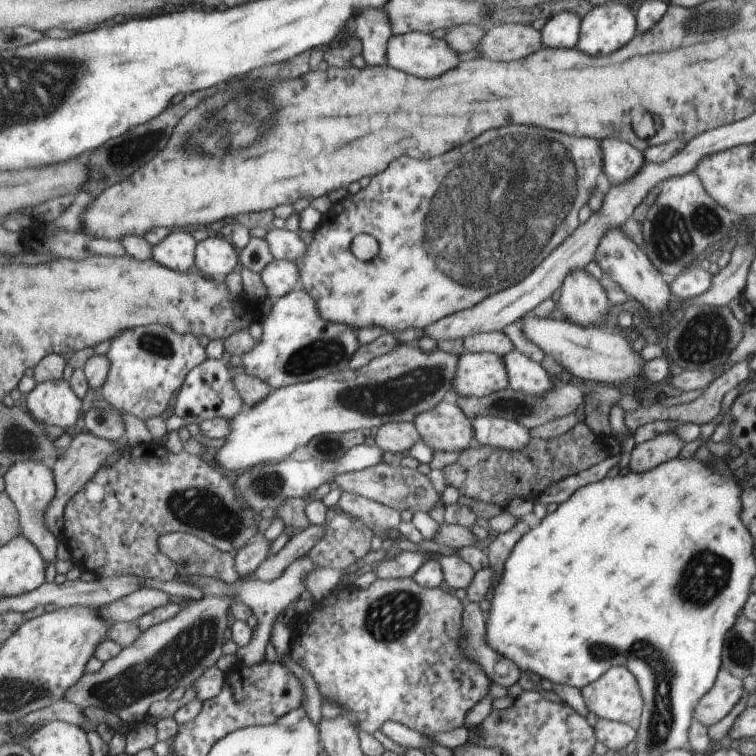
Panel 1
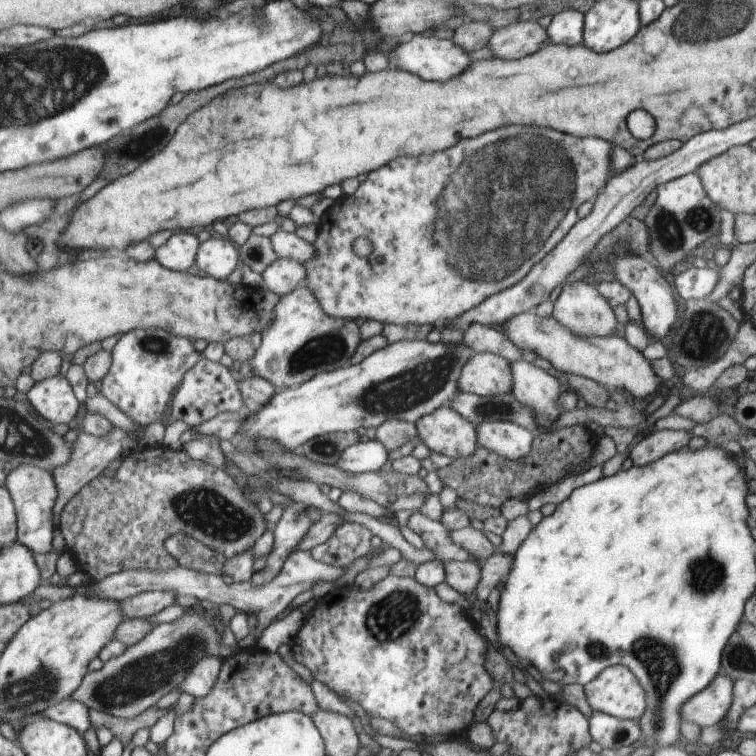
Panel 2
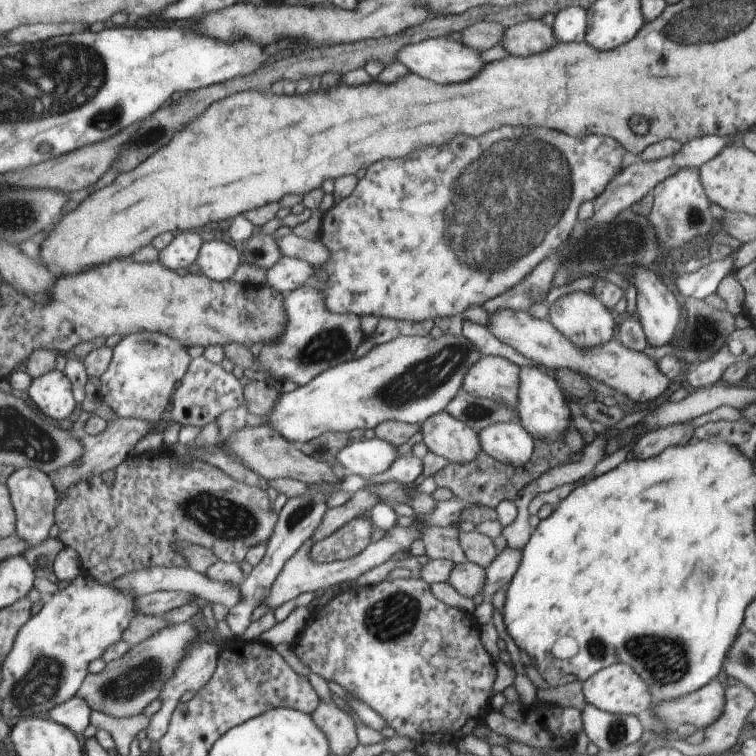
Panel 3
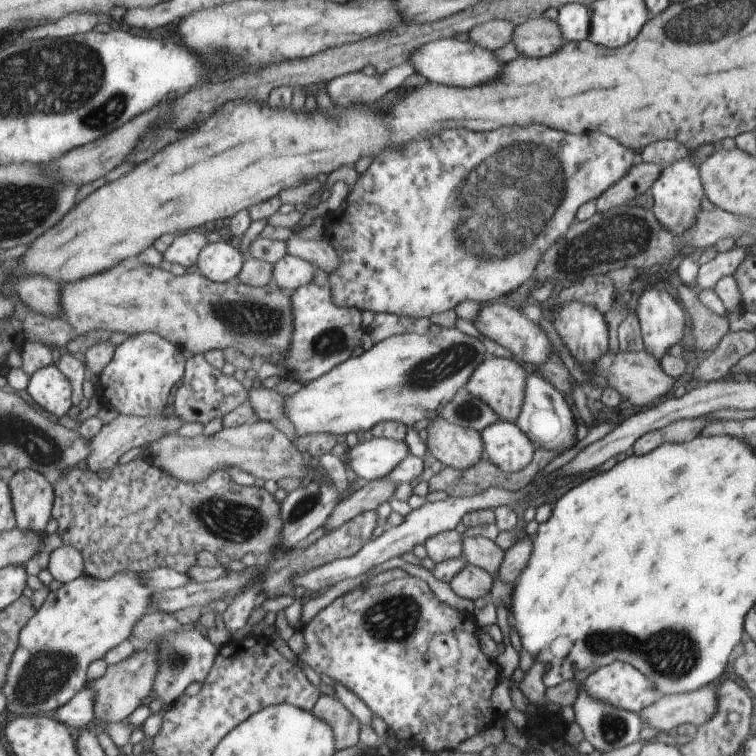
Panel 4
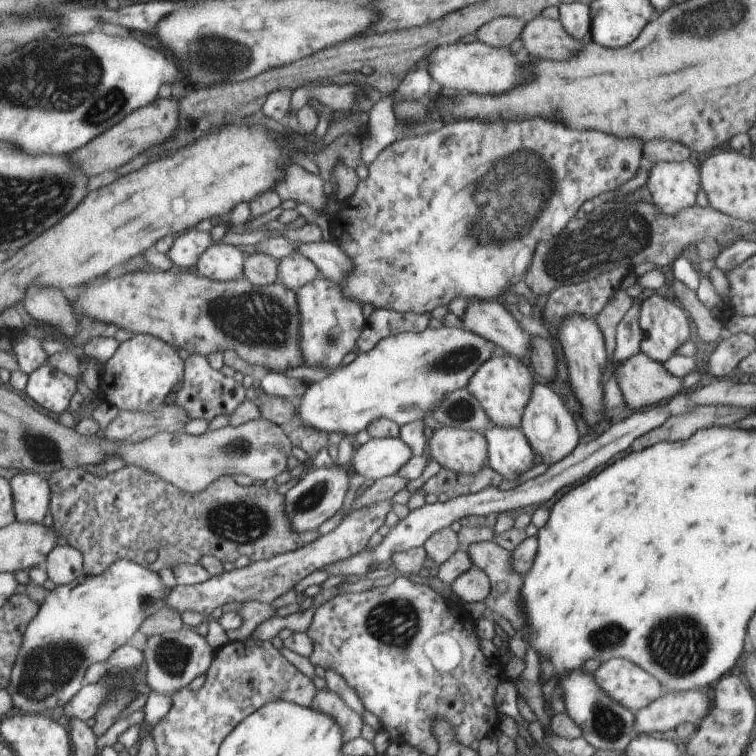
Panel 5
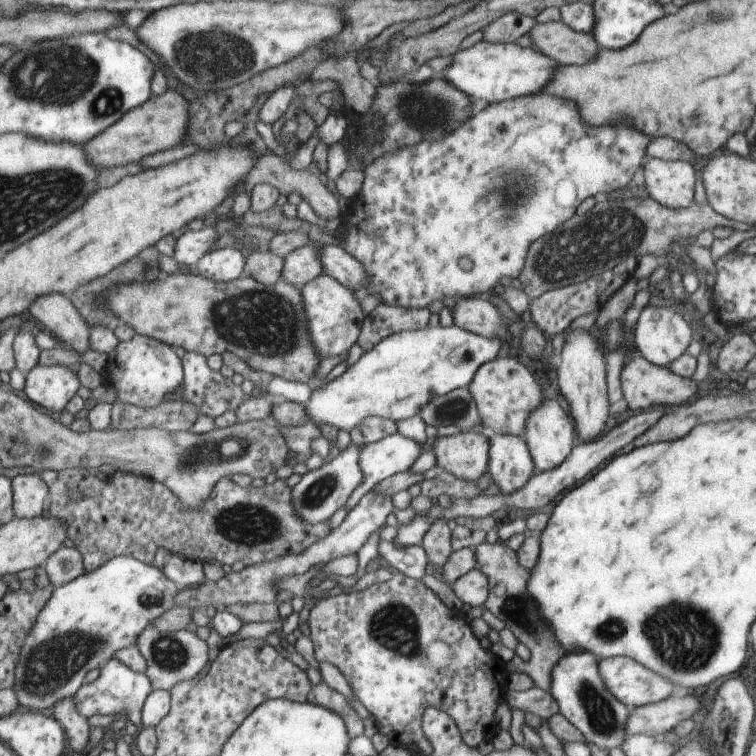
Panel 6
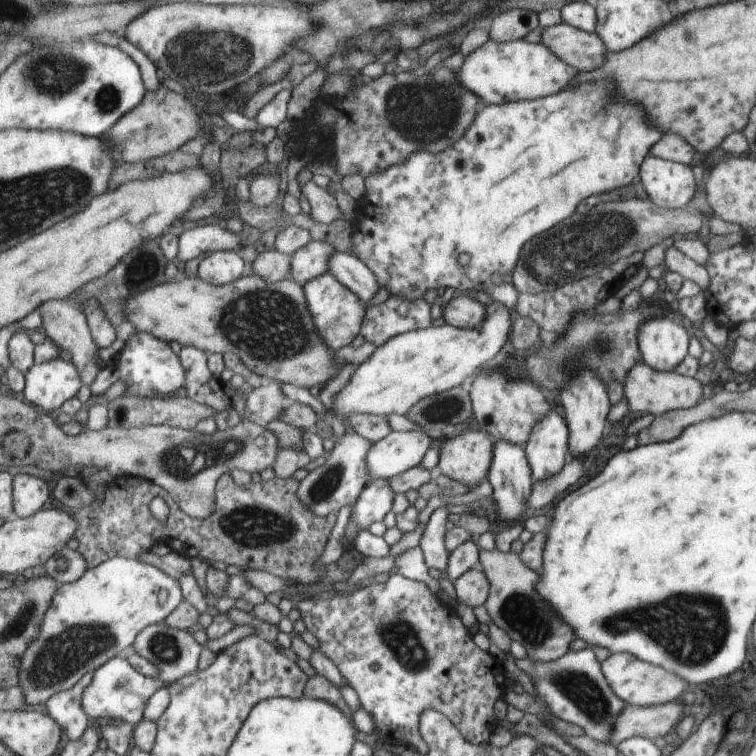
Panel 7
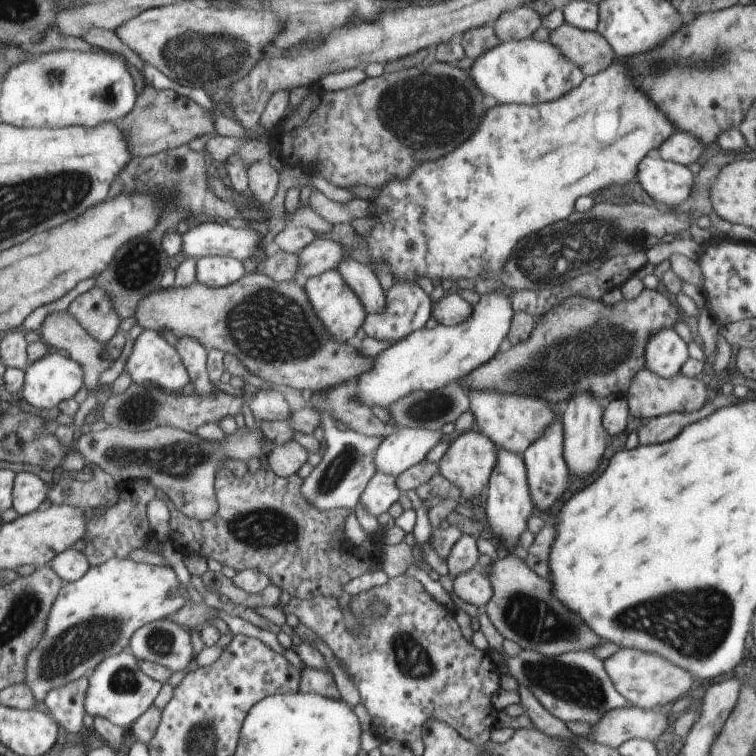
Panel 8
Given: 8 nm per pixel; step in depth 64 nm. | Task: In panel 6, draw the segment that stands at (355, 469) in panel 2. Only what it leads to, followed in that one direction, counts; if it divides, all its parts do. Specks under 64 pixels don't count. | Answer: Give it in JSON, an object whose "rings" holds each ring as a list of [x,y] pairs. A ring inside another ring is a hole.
{"rings":[[[395,432],[362,448],[359,466],[363,481],[345,500],[346,514],[357,504],[361,496],[383,479],[409,469],[421,454],[420,444]]]}

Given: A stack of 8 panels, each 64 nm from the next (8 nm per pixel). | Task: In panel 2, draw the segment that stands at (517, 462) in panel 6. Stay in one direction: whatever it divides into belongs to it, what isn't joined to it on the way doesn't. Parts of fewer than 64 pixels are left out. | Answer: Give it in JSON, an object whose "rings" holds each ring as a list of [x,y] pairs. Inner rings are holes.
{"rings":[[[509,421],[478,424],[477,433],[480,447],[508,461],[525,458],[534,444],[533,430]]]}

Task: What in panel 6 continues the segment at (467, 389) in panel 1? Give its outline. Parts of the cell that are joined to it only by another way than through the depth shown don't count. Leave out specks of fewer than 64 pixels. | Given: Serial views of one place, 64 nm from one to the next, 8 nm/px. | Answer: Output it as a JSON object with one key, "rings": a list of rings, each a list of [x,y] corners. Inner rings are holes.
{"rings":[[[502,357],[482,365],[467,386],[483,428],[489,433],[523,438],[528,415],[542,404],[544,396],[525,366],[513,358]]]}

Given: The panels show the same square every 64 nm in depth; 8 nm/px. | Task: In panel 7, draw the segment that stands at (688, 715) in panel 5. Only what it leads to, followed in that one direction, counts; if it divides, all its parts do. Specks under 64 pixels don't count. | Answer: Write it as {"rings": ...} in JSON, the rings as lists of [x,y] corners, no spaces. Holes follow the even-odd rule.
{"rings":[[[679,700],[648,707],[626,704],[618,717],[615,717],[608,742],[616,746],[629,737],[643,737],[653,741],[673,728],[683,716],[683,707]]]}

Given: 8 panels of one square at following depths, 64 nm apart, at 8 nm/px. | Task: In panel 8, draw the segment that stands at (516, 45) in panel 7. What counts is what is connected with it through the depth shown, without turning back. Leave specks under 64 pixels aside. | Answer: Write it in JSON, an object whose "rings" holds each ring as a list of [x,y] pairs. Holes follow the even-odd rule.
{"rings":[[[533,37],[499,43],[491,50],[481,53],[473,65],[467,69],[485,99],[494,104],[515,103],[516,105],[541,104],[549,100],[557,100],[578,88],[585,78],[583,70],[572,63],[553,43],[549,41],[539,42]]]}

